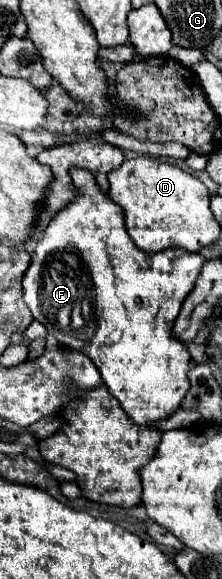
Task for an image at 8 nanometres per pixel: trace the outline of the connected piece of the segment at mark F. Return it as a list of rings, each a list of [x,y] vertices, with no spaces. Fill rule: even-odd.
[[[73,169],[71,177],[79,189],[79,197],[53,217],[49,229],[39,239],[23,277],[23,301],[33,317],[47,327],[49,335],[69,349],[85,353],[95,363],[109,393],[133,423],[153,427],[153,423],[173,415],[189,391],[191,357],[187,345],[173,341],[171,329],[205,257],[179,249],[161,253],[137,249],[125,229],[125,211],[97,189],[93,175],[85,169]]]

